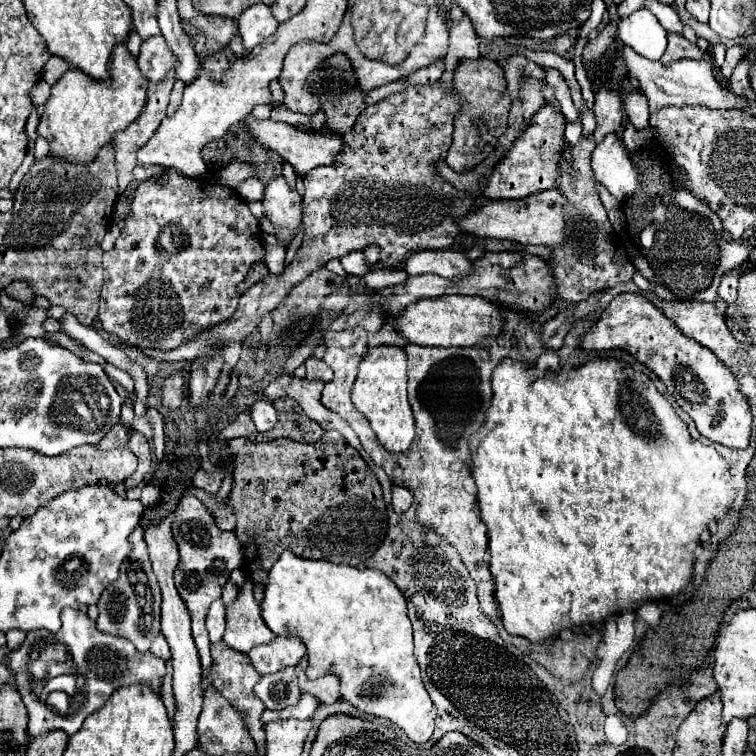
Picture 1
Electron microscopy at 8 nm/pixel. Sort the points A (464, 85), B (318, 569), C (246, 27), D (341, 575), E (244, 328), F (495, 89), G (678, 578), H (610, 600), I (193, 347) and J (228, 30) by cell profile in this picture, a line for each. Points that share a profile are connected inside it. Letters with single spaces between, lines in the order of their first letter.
A F
B D
C
E I
G H
J

